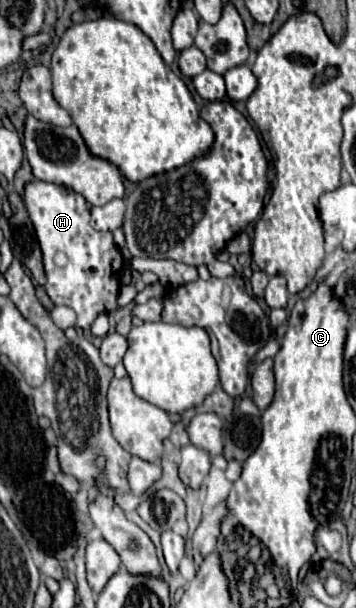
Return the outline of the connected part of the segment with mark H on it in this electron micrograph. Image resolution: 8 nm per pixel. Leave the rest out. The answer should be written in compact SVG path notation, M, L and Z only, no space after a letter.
M34 179L32 183L26 185L24 203L28 209L30 221L34 225L40 249L42 249L44 273L46 273L44 289L46 289L48 297L54 301L54 305L68 305L76 311L76 329L88 329L100 313L106 313L106 315L114 313L116 301L118 301L118 291L120 291L120 271L124 267L124 259L112 239L112 233L100 233L100 231L92 229L90 209L88 209L86 199L60 185Z

